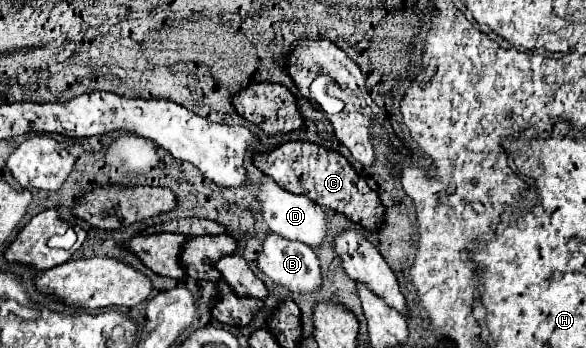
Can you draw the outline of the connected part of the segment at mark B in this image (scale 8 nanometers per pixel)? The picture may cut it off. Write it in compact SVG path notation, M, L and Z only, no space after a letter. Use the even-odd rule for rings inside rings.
M267 232L263 240L263 250L257 258L257 266L275 284L287 286L293 292L313 292L321 286L321 268L319 268L319 258L315 256L315 252L307 244L297 240L287 240L275 232Z

